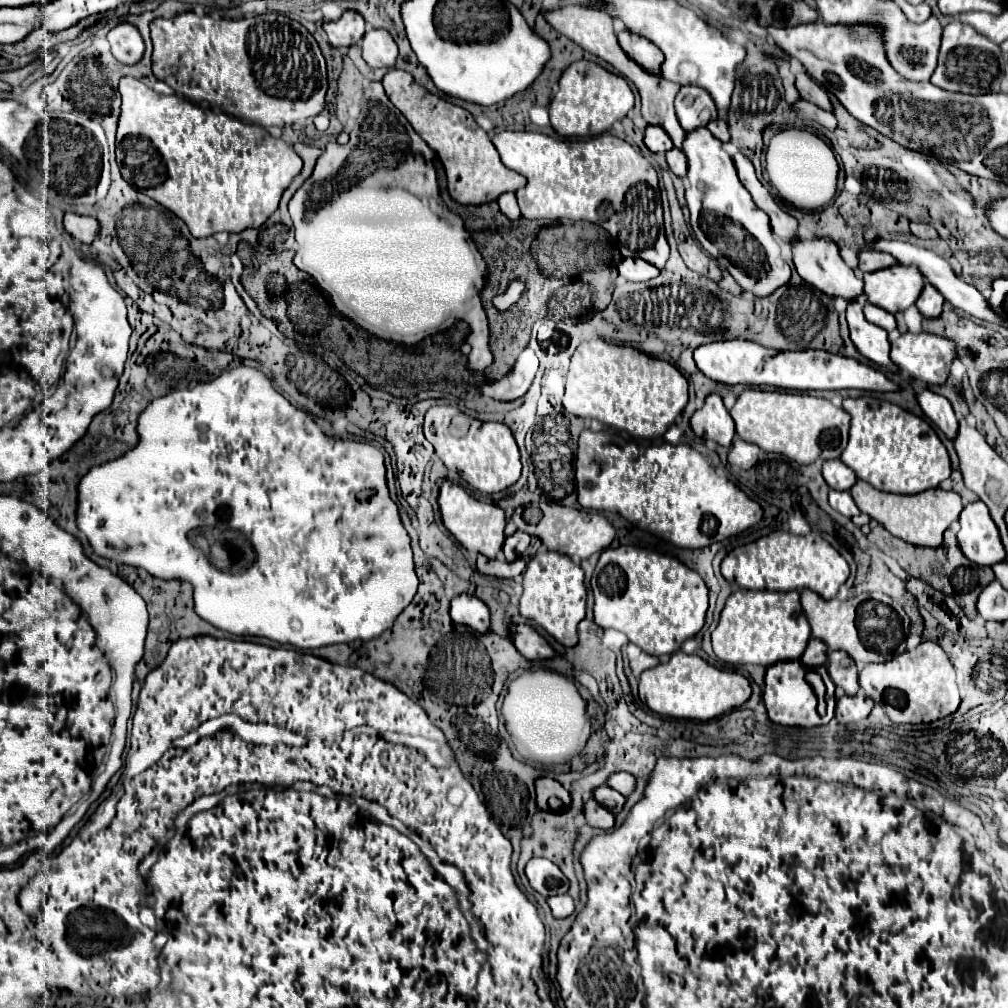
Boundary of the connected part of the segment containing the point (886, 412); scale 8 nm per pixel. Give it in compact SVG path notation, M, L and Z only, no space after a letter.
M875 397L845 399L843 409L847 409L851 415L851 431L841 461L855 471L857 479L875 479L867 481L875 489L913 495L939 487L939 483L951 475L951 463L945 445L931 425L921 417Z

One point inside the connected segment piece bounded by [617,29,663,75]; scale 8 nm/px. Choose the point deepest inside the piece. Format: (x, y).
(642, 50)

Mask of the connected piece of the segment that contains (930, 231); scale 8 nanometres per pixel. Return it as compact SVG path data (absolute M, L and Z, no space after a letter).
M911 222L909 227L911 233L918 238L935 239L939 237L937 231L929 224Z

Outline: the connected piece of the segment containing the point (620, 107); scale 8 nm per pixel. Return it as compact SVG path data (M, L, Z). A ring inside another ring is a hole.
M577 61L569 65L561 79L559 91L549 105L551 125L559 135L565 137L593 137L611 129L611 125L623 119L635 105L635 95L629 83L615 73L609 73L595 61Z

